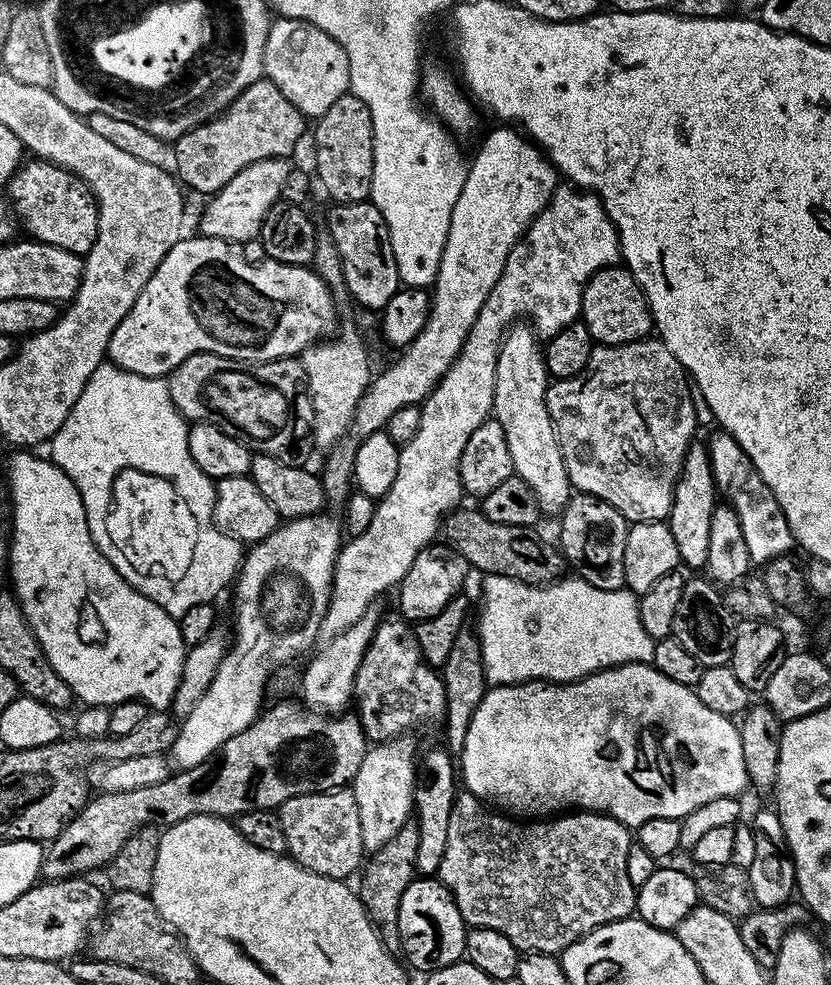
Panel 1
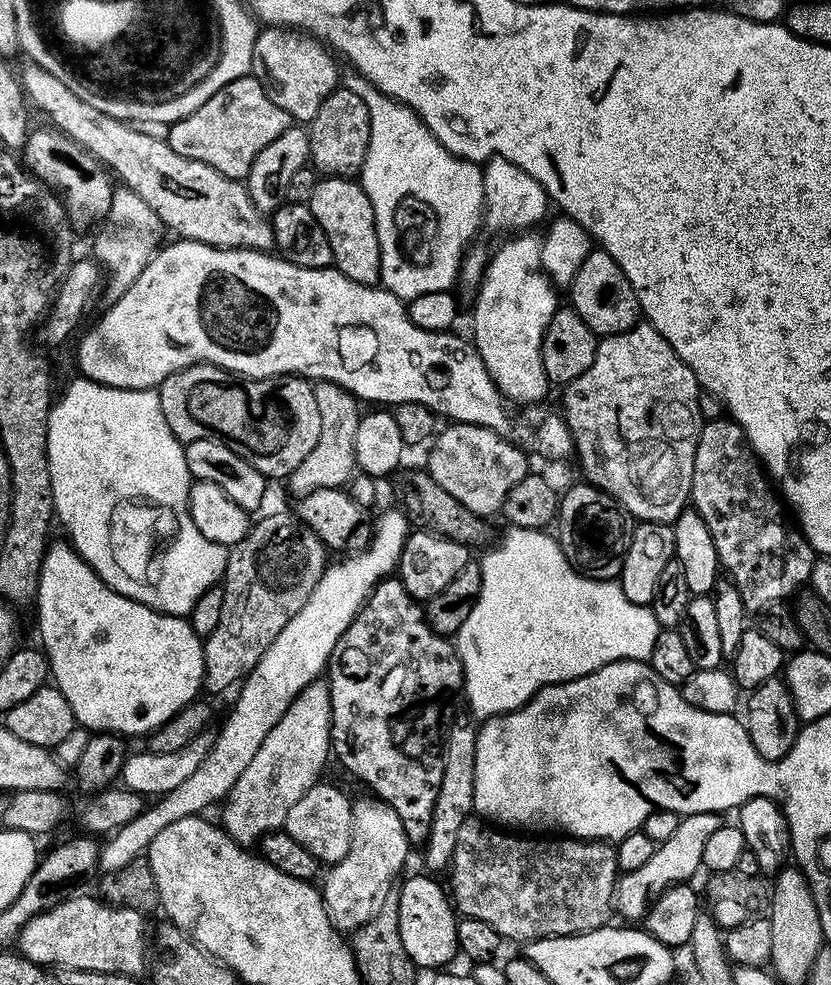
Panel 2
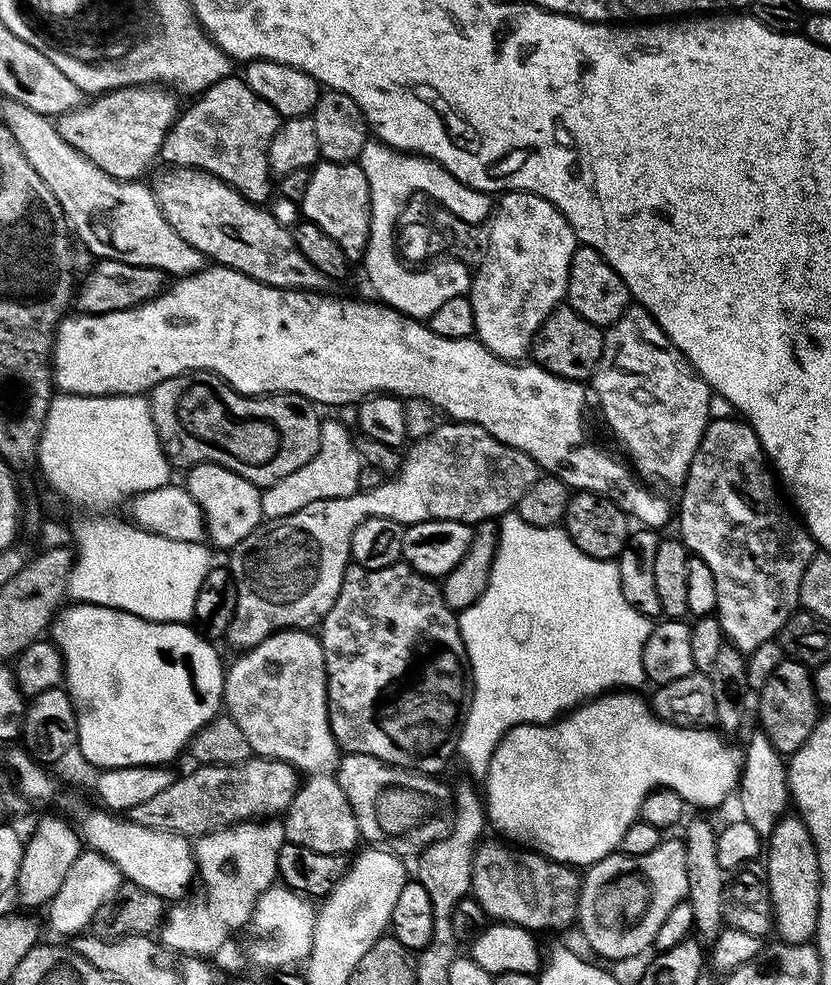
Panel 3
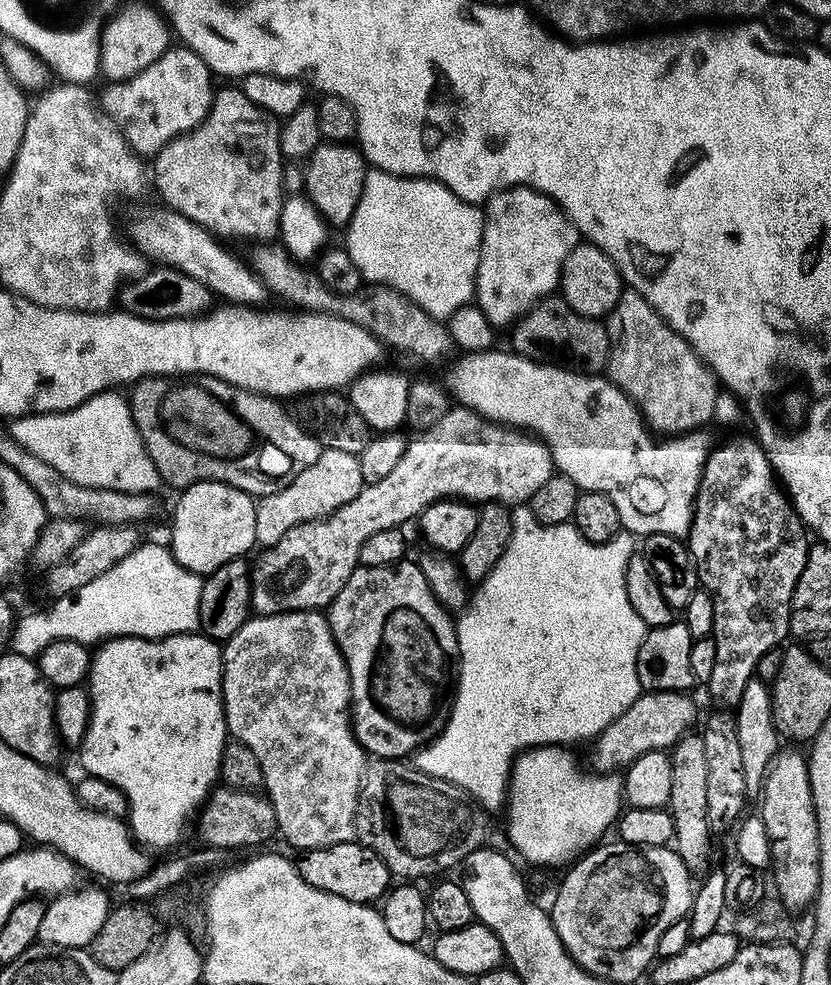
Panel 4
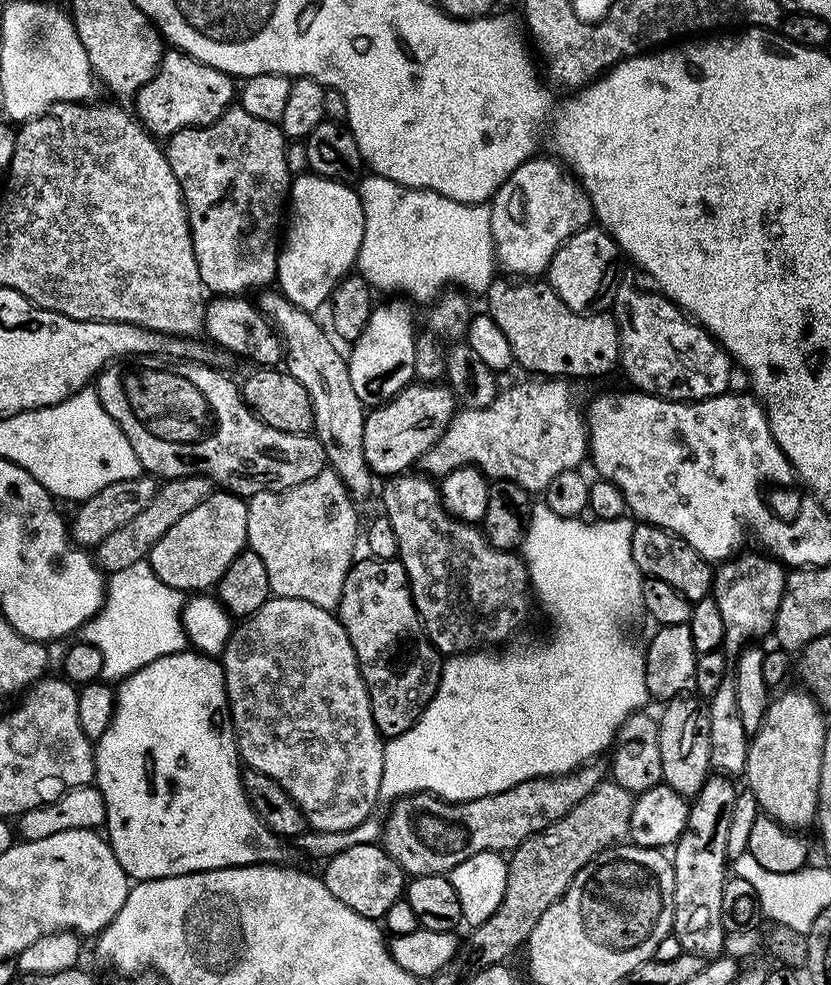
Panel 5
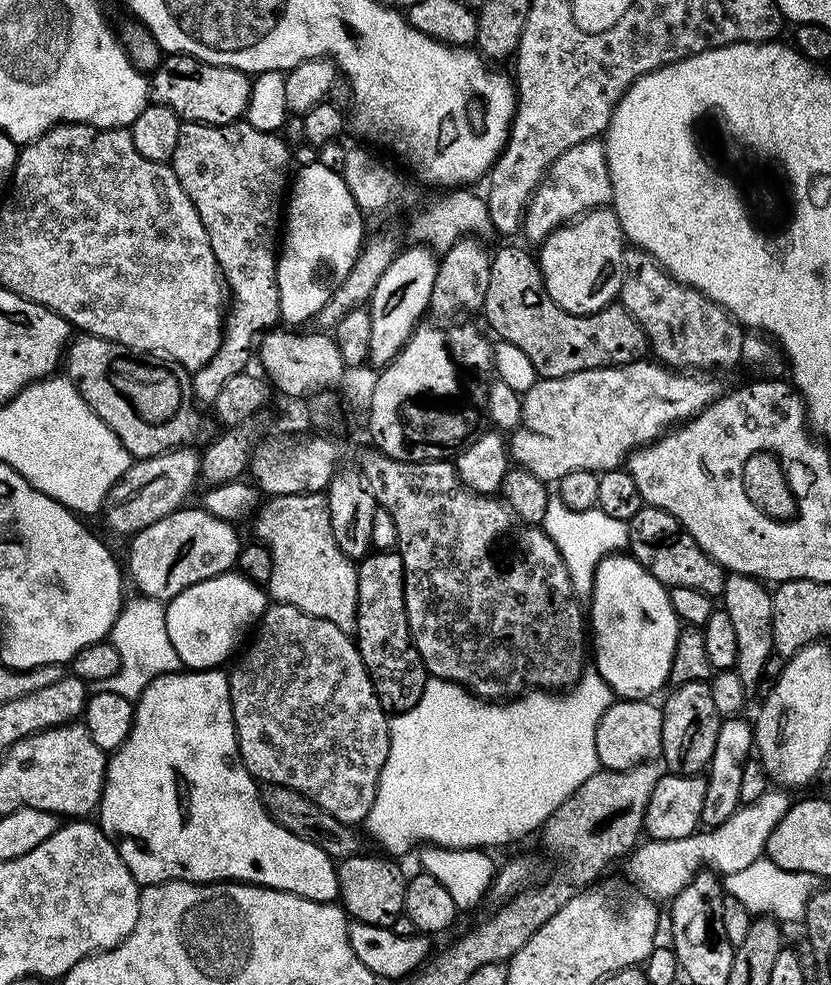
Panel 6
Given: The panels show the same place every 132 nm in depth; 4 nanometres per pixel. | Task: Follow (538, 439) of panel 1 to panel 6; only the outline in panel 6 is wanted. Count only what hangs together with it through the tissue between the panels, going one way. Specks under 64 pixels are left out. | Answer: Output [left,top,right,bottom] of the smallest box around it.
[522,139,612,242]

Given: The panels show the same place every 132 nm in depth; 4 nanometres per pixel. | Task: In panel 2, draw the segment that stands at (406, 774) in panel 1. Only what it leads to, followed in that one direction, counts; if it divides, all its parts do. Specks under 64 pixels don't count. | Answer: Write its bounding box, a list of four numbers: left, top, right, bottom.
[322,797,410,934]

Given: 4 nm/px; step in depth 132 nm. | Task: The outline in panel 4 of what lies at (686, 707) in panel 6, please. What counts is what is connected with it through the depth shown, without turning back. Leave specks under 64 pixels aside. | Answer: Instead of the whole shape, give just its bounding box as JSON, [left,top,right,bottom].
[667,734,714,874]

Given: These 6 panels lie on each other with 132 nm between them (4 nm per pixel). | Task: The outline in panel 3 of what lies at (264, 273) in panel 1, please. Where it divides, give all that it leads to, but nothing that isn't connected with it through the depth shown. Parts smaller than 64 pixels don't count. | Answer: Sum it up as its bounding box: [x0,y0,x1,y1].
[52,266,674,530]

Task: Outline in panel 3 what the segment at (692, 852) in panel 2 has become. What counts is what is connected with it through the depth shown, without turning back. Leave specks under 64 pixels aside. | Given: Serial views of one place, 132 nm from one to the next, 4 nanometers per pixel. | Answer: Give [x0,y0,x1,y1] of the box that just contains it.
[576,839,687,961]

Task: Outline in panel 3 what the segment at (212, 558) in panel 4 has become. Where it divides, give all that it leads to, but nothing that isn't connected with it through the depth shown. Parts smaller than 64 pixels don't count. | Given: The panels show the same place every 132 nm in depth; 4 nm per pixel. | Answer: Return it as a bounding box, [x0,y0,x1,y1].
[183,464,265,550]

